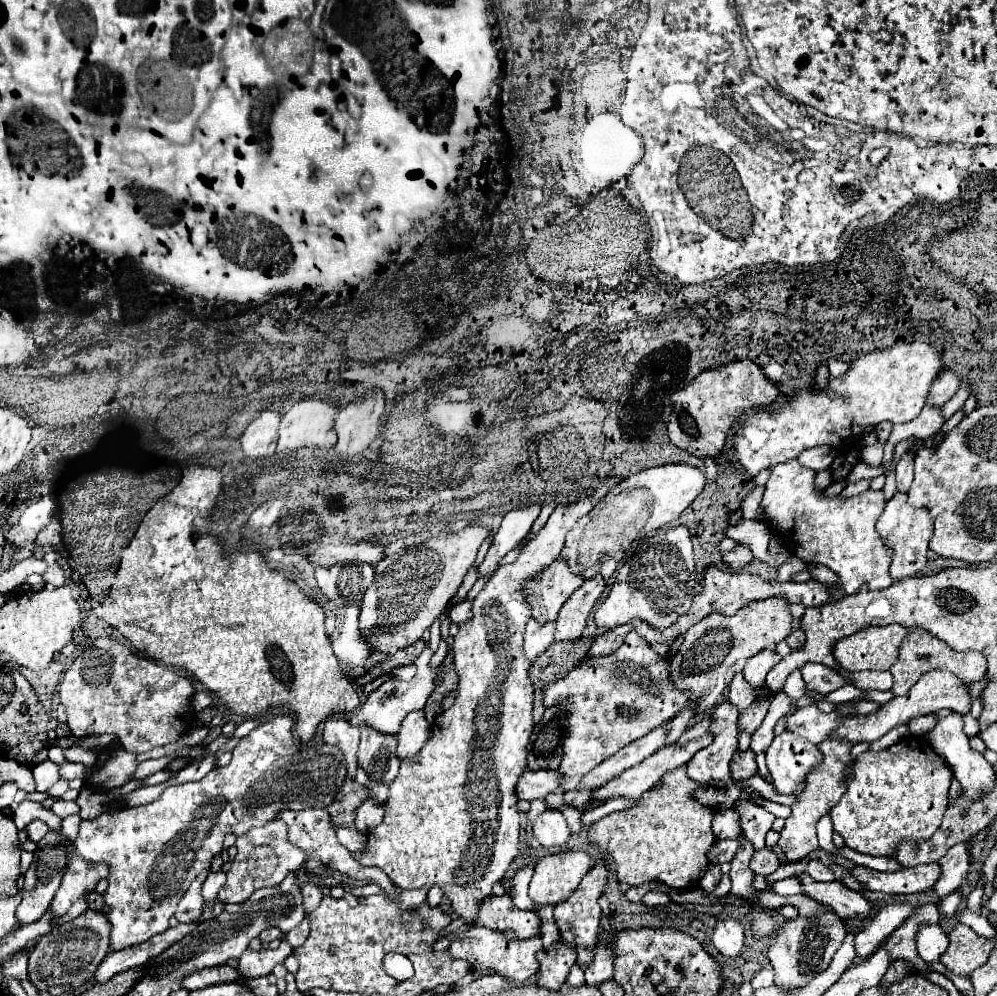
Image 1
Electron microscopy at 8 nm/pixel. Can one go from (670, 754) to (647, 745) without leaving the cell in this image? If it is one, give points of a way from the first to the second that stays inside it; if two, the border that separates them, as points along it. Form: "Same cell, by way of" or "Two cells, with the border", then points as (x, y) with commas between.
Two cells, with the border (597, 789), (605, 786), (609, 781), (623, 773), (623, 771), (638, 765), (647, 757), (653, 756), (653, 753), (662, 749), (665, 745)

